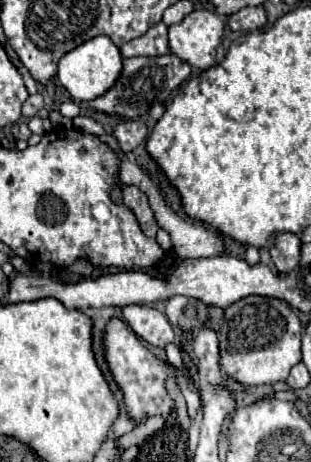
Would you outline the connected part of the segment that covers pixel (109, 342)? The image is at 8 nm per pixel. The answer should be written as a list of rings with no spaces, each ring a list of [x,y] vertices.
[[[113,317],[107,321],[105,335],[103,335],[103,349],[105,349],[105,361],[109,367],[109,373],[123,393],[123,401],[125,401],[125,409],[129,417],[137,423],[153,415],[161,415],[167,421],[171,421],[175,411],[175,401],[169,397],[165,389],[165,379],[167,377],[175,379],[175,367],[171,363],[161,361],[157,355],[153,355],[143,345],[143,341],[135,337],[131,327],[119,317]]]

